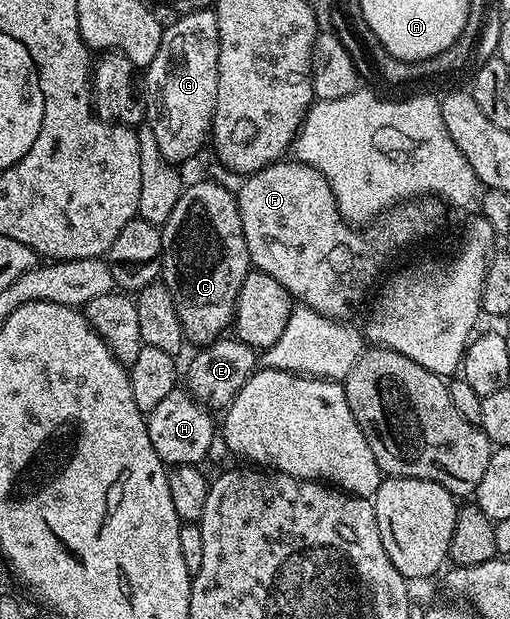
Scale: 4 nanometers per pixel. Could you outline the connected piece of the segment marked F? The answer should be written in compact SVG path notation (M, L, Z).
M280 159L258 169L244 181L247 182L237 189L237 196L241 227L249 247L252 266L258 272L273 275L273 279L277 279L277 283L281 283L281 287L285 287L285 291L289 291L296 302L317 311L323 317L336 319L350 318L351 308L370 291L383 264L398 249L429 236L442 223L445 210L444 202L430 195L408 199L382 214L374 223L368 224L365 229L367 234L363 234L362 228L343 220L325 175L313 167L302 165L294 159Z

